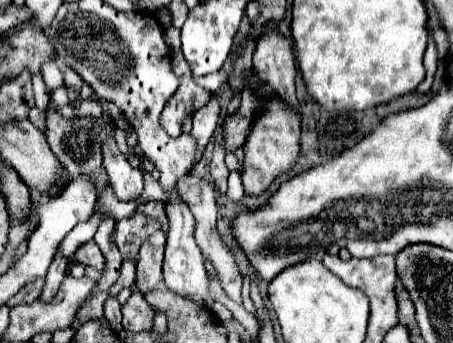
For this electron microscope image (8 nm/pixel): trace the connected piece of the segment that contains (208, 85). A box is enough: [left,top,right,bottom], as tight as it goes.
[197,70,227,93]

